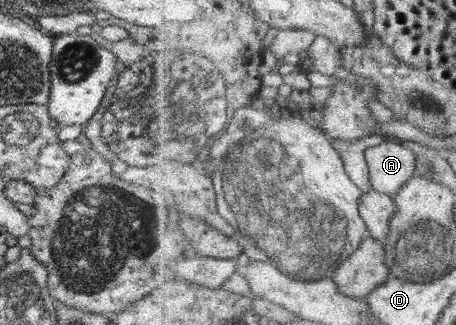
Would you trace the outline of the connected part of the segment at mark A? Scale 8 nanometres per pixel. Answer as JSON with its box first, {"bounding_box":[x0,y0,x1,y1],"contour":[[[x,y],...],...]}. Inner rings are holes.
{"bounding_box":[366,138,415,196],"contour":[[[386,138],[383,143],[366,151],[370,167],[372,189],[379,193],[394,196],[415,173],[415,153],[399,140]]]}

